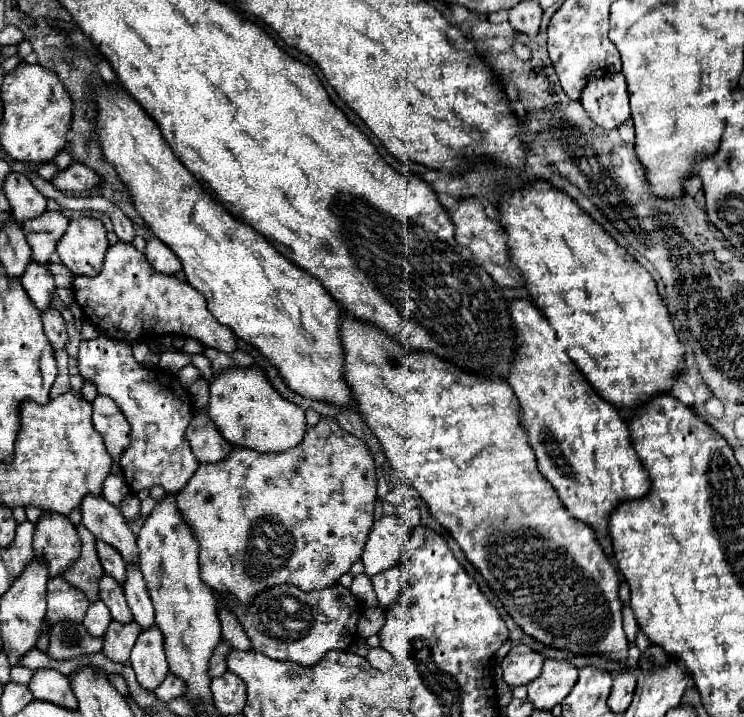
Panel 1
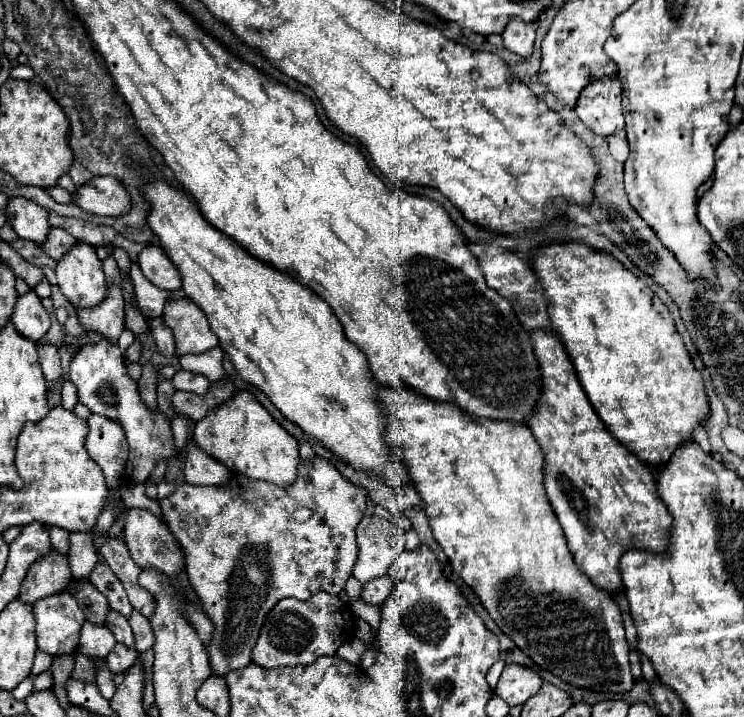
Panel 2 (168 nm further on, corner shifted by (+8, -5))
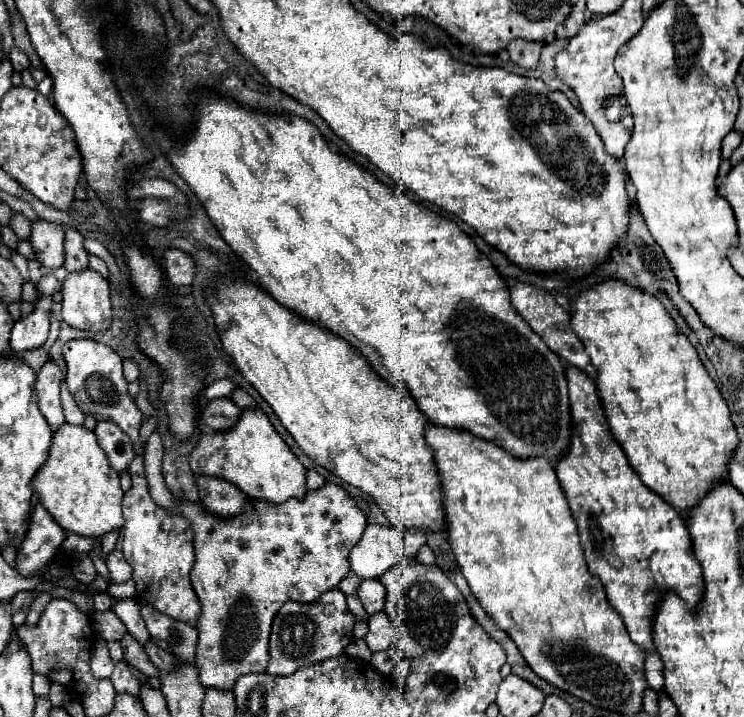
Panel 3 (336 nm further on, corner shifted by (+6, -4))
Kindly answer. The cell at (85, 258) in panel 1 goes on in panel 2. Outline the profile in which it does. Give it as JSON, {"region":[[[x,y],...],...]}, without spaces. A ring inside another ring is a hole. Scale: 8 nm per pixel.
{"region":[[[89,243],[75,245],[57,263],[57,285],[75,309],[97,307],[107,297],[103,263]]]}

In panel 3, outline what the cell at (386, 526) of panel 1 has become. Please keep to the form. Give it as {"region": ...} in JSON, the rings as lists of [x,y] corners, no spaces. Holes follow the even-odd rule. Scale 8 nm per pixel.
{"region":[[[367,524],[361,540],[349,552],[351,570],[363,578],[379,578],[403,556],[403,534],[393,526]]]}

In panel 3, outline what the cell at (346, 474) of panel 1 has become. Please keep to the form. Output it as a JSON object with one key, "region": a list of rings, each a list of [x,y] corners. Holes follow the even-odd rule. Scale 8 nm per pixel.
{"region":[[[153,432],[145,448],[145,478],[149,494],[157,506],[181,514],[189,520],[193,530],[195,546],[195,566],[191,570],[191,584],[201,602],[201,616],[197,624],[199,642],[197,642],[197,666],[199,680],[207,688],[231,690],[235,680],[243,674],[265,672],[267,668],[267,648],[269,648],[269,630],[273,616],[279,612],[283,602],[315,602],[323,592],[333,590],[349,572],[349,550],[359,542],[367,518],[357,502],[337,484],[325,482],[317,490],[309,490],[301,500],[291,498],[283,504],[271,504],[267,500],[247,498],[243,510],[235,516],[223,518],[207,512],[203,504],[175,498],[161,478],[161,452],[163,440],[159,432]]]}

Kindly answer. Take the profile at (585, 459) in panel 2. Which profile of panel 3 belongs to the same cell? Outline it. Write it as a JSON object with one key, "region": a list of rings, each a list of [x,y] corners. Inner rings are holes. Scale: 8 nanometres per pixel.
{"region":[[[569,364],[565,366],[565,374],[569,384],[571,406],[571,446],[567,454],[557,460],[555,472],[567,496],[571,514],[577,522],[589,572],[601,580],[609,604],[623,616],[631,640],[643,650],[655,650],[651,640],[651,620],[655,614],[655,604],[667,590],[673,590],[685,600],[687,608],[693,608],[703,592],[703,574],[699,562],[693,556],[691,538],[681,514],[639,480],[637,472],[627,462],[627,456],[623,454],[621,446],[613,440],[593,380],[583,370]]]}

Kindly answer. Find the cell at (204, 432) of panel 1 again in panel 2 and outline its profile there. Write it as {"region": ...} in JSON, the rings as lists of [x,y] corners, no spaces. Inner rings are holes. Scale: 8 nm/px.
{"region":[[[195,443],[187,445],[187,461],[185,461],[185,481],[191,485],[227,485],[229,469],[205,455]]]}

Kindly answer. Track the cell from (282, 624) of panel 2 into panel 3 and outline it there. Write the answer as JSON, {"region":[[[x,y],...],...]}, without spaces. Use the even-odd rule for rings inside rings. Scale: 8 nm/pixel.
{"region":[[[337,588],[321,594],[315,602],[285,602],[273,620],[267,672],[287,676],[301,666],[343,654],[343,648],[353,640],[353,626],[355,616],[347,608],[345,594]]]}

